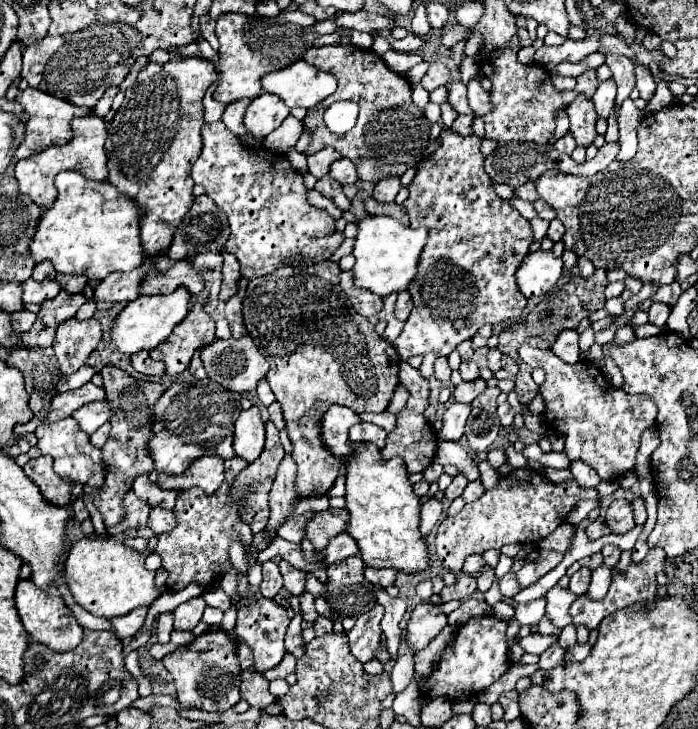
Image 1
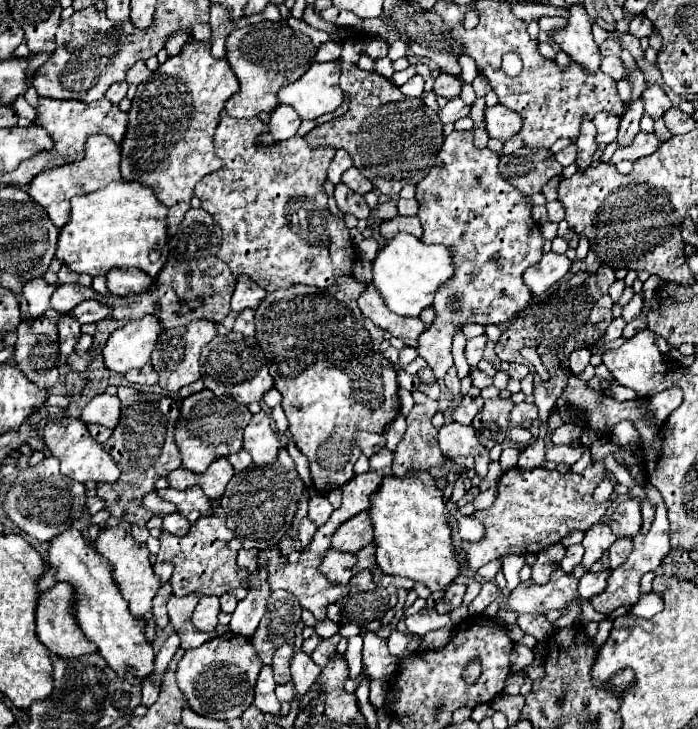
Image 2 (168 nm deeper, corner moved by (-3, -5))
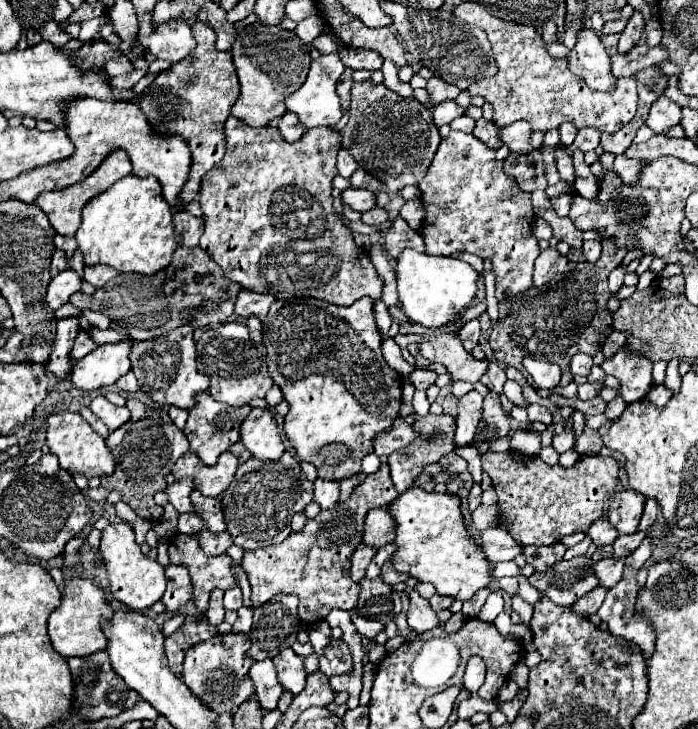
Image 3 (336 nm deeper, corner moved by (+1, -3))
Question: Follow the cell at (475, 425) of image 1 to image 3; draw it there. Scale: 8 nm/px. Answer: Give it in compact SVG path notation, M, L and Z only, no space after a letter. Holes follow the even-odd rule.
M489 392L483 404L483 418L477 424L477 432L473 438L479 452L485 454L491 442L495 442L501 436L507 436L509 428L511 428L511 416L501 406L499 396L495 392Z

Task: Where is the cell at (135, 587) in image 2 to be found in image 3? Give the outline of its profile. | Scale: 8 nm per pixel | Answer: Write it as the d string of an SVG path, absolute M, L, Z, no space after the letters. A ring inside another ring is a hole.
M127 522L109 524L103 530L99 552L103 556L107 578L109 578L109 588L111 588L111 594L115 600L127 604L127 608L131 608L135 612L145 612L157 600L161 600L161 596L165 592L165 568L161 564L157 564L155 560L149 560L141 552L141 546L135 542L135 534Z

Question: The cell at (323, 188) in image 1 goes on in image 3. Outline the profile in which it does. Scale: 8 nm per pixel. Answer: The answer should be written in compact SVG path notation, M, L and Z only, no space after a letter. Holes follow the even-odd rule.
M347 188L341 192L341 200L343 204L347 204L351 210L357 210L357 212L367 212L375 206L375 194L369 190Z

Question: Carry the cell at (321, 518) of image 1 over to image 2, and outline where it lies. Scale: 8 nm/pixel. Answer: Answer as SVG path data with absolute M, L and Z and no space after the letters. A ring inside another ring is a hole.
M361 512L347 520L333 534L333 548L339 552L357 552L373 542L373 526L369 526L369 514Z

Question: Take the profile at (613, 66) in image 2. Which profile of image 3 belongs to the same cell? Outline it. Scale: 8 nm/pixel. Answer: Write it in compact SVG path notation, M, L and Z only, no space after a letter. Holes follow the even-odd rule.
M637 44L627 54L611 56L611 74L615 78L619 78L619 76L635 76L643 68L653 66L653 64L663 62L663 60L667 60L667 56L665 56L661 46L649 48L647 44Z

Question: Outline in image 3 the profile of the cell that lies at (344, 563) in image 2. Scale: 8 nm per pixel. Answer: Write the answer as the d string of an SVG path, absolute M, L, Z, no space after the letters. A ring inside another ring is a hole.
M359 544L359 548L351 554L351 568L349 568L349 574L351 574L351 580L359 582L363 576L365 576L365 568L369 564L369 560L375 556L375 548L365 548L363 544Z

